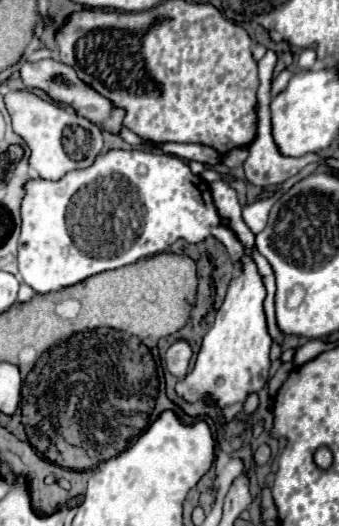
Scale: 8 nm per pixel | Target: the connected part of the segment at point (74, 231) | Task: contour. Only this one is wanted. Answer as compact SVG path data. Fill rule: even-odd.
M107 151L101 153L95 163L81 171L71 171L59 181L43 181L43 179L31 179L25 185L27 193L21 203L21 239L19 239L19 275L23 277L23 283L27 283L35 293L51 293L65 287L71 287L79 281L85 281L87 277L93 277L97 273L119 269L123 265L135 263L145 257L153 257L157 253L163 253L167 247L171 247L177 239L185 239L189 243L199 243L209 235L215 235L227 251L231 253L231 259L235 263L235 273L239 273L241 263L239 257L243 255L243 245L237 239L237 235L221 223L219 213L215 211L209 183L203 181L199 175L193 175L187 163L175 155L167 153L155 153L155 151ZM83 189L83 203L73 203L73 223L67 223L65 209L69 209L69 201L79 197Z

